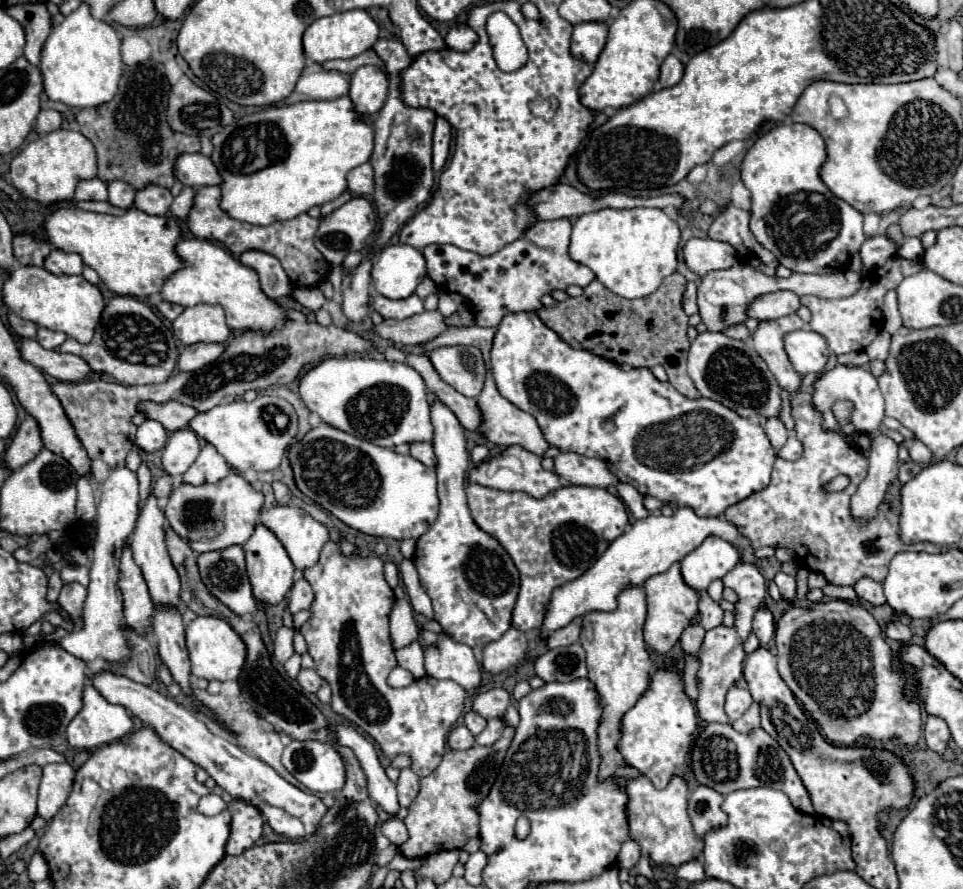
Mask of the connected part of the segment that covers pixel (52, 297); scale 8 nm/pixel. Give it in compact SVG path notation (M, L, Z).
M19 266L13 270L3 284L3 302L23 320L31 320L37 326L55 332L65 332L81 344L87 344L93 338L93 330L105 306L99 288L89 284L83 276L53 276L39 266Z

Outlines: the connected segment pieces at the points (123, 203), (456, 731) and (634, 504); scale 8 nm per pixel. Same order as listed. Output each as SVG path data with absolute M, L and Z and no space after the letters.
M121 180L109 182L109 204L119 208L131 208L135 200L135 188Z
M455 726L449 734L449 746L453 750L467 750L471 746L475 746L475 736L469 732L467 726Z
M619 484L619 486L617 486L617 492L619 492L621 500L627 504L629 512L631 512L637 520L641 520L641 518L645 518L645 516L649 514L649 512L645 510L645 506L643 506L643 496L641 496L631 484Z

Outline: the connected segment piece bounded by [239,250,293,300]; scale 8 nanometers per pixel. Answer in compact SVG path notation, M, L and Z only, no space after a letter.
M249 250L239 256L239 262L257 272L261 290L267 298L277 300L277 298L291 294L291 290L293 290L291 280L287 278L281 262L275 256L269 256L265 252L257 252L257 250Z

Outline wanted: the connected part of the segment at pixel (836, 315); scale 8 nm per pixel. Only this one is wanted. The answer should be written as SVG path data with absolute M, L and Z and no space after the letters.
M895 254L885 262L885 266L865 274L861 288L847 298L825 300L825 298L817 298L817 296L803 296L801 302L811 310L811 316L813 316L809 322L811 330L825 336L829 350L835 352L837 356L855 352L855 350L865 350L879 332L879 322L883 318L881 310L883 310L883 300L885 300L887 290L895 290L905 276L917 274L921 270L925 270L925 264L921 260L907 260L907 258L901 258L899 254Z

